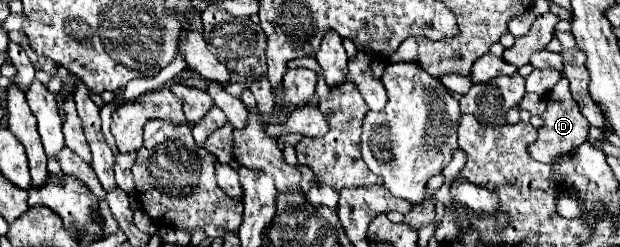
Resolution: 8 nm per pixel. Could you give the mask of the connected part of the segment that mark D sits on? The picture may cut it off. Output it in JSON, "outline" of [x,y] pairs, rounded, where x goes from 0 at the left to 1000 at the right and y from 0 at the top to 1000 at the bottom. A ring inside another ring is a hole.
{"outline":[[[905,316],[895,356],[889,372],[879,381],[879,413],[882,413],[882,437],[879,453],[873,462],[876,478],[876,510],[869,518],[869,559],[853,591],[853,623],[876,656],[876,664],[892,664],[895,648],[902,648],[905,632],[911,623],[924,623],[927,599],[934,599],[947,551],[950,551],[950,494],[947,478],[934,453],[931,437],[931,413],[924,405],[921,372],[918,372],[918,332],[911,316]]]}

